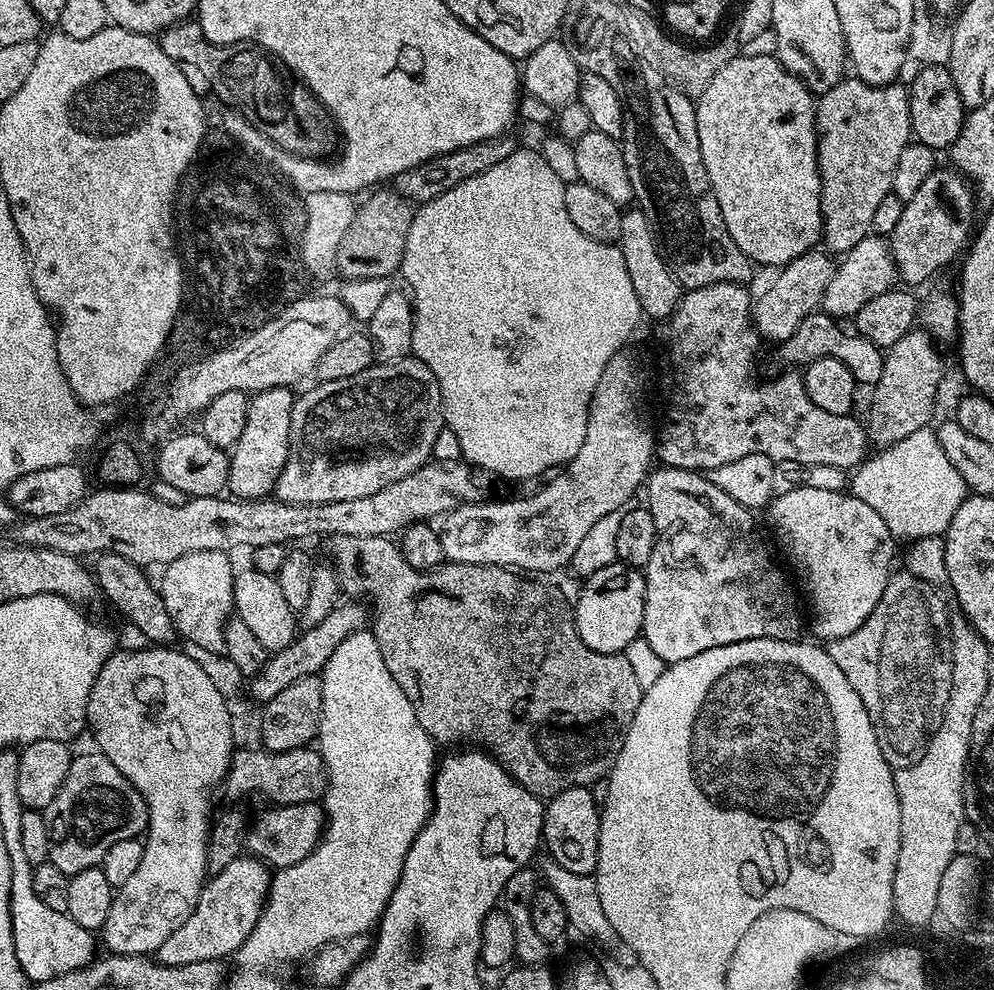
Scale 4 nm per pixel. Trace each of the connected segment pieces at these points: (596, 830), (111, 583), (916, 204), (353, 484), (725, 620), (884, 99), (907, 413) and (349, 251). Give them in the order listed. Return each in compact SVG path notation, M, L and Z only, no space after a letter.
M591 787L567 788L547 801L544 810L543 843L548 844L548 856L556 861L558 866L570 870L573 874L593 875L598 862L598 844L600 834L600 808L592 797Z
M101 552L95 557L96 587L142 635L147 643L152 646L168 646L173 643L172 639L177 639L178 633L170 614L166 612L159 587L155 583L148 581L148 576L143 567L133 564L131 560L122 558L122 554L113 552Z
M937 166L930 178L922 182L918 194L907 200L902 218L892 231L891 252L899 279L905 280L905 285L916 286L912 284L930 279L956 255L959 257L969 247L970 237L974 232L972 219L976 212L978 213L978 201L971 183L951 166Z
M405 358L398 362L382 364L373 363L372 367L354 374L348 380L338 378L337 380L322 380L313 383L309 392L304 392L295 397L292 405L292 417L290 418L290 446L286 466L278 478L274 489L277 500L284 500L288 504L325 504L326 502L350 502L354 498L366 498L366 494L375 494L382 490L382 486L390 486L390 482L398 482L398 478L406 478L406 474L414 474L423 464L432 460L434 450L434 438L438 438L440 429L445 427L444 410L440 406L440 387L434 378L434 374L421 360Z
M656 466L647 474L646 489L648 488L648 513L654 518L656 527L656 545L654 554L650 554L650 562L643 569L644 574L644 626L642 638L650 642L650 650L664 660L665 665L686 662L686 658L694 658L694 654L702 654L702 650L714 650L714 646L730 646L734 642L747 640L791 640L795 641L800 632L800 604L796 601L796 592L790 581L784 577L782 569L776 565L770 549L764 545L760 532L756 529L756 520L749 509L743 508L726 490L718 490L707 475L691 468L670 468Z
M842 78L830 90L819 93L816 101L816 153L820 163L820 197L824 211L822 244L829 253L845 254L872 232L874 214L882 198L893 195L894 170L898 158L913 139L907 87L900 82L867 84Z
M913 330L898 338L898 342L887 349L882 378L878 378L871 389L872 405L868 408L866 419L869 441L877 449L902 442L902 438L910 438L914 430L922 430L933 423L932 411L936 408L936 395L944 380L944 364L936 348L939 348L937 341L927 332Z
M388 186L381 187L372 194L364 205L361 203L356 208L356 216L338 245L335 271L339 274L341 272L344 280L374 278L380 282L383 281L383 276L395 277L400 271L414 205L411 200Z

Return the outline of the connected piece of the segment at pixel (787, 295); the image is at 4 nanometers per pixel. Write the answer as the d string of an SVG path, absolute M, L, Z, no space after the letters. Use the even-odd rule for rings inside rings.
M813 250L783 265L770 288L753 303L752 321L756 331L765 341L779 342L790 338L798 330L802 320L817 311L823 295L835 271L833 257L822 250Z

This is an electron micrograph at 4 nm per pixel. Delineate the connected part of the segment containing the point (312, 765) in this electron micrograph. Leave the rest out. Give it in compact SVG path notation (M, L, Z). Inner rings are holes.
M263 746L255 747L237 747L232 753L228 774L222 785L222 792L225 792L232 802L240 802L236 800L244 800L247 796L261 796L262 799L269 800L267 802L269 805L279 806L281 804L311 804L323 797L324 791L328 788L328 767L324 765L324 759L320 757L315 747L305 746L285 752L269 752Z

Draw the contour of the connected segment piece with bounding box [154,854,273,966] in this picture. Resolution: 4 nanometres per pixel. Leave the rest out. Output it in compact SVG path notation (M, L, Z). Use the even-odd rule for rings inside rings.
M241 854L226 870L211 877L205 883L198 898L198 906L166 942L154 954L155 959L166 966L186 966L190 962L224 960L231 957L250 938L250 930L258 922L268 900L268 888L272 884L273 873L263 860L251 854Z

